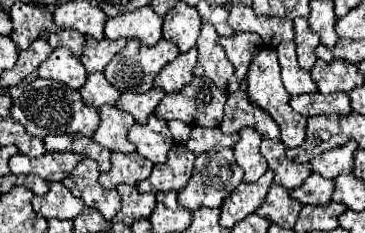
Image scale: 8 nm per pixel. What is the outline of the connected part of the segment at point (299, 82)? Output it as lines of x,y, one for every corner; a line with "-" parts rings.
294,41
290,43
280,43
276,47
278,53
278,61
280,61
280,69
282,69
282,81
284,87
290,95
302,95
302,93
314,93
316,83
312,81
308,71
302,71
296,59
296,45

